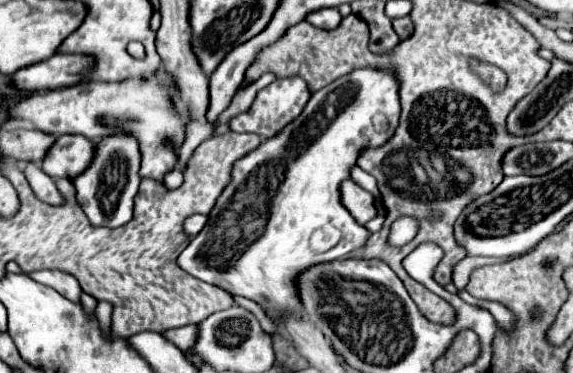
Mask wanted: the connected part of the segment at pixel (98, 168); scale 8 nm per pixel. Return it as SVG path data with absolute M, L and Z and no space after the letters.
M112 135L102 139L102 143L96 149L92 165L72 181L76 187L76 199L94 227L116 229L132 219L134 195L138 193L140 185L138 169L140 169L140 149L134 137Z

